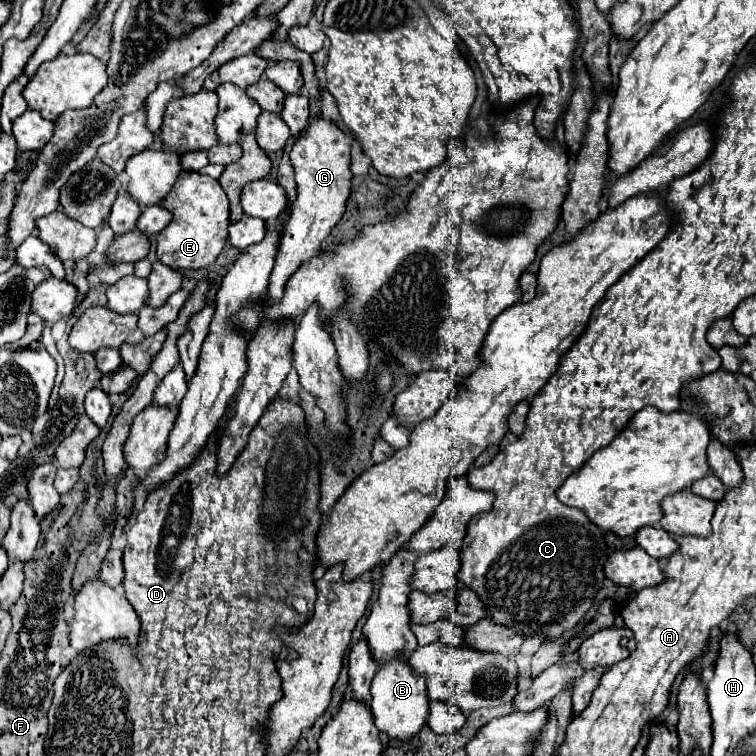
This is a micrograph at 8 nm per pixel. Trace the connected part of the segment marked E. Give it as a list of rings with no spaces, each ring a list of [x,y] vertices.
[[[183,171],[177,177],[171,193],[161,201],[171,211],[171,223],[157,235],[157,259],[171,269],[203,269],[211,265],[227,241],[229,201],[217,179],[197,171]]]

